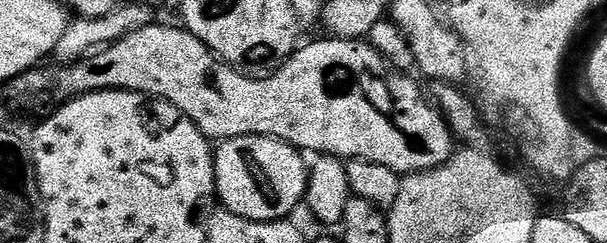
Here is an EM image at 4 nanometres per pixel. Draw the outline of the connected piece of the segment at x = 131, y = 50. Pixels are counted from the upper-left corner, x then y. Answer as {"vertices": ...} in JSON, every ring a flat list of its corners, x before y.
{"vertices":[[156,26,137,27,136,30,129,31,118,42,81,59,80,62,61,66,59,68,61,71,56,75,57,93,64,95,63,97,75,97,77,95,86,95,90,91,137,91,140,95,151,95,153,99,166,101,170,105,174,105,182,113,186,113,186,117,190,117,190,121,194,121,194,125,198,125,200,132,210,141,223,141,225,139,233,139,234,137,242,137,243,135,272,135,276,139,281,139,283,143,289,143,289,145,301,153,313,151,313,156,316,157,335,155,336,158,345,161,349,159,374,161,378,165,386,165,386,169,394,169,394,173,398,173,401,177,418,175,421,171,432,171,434,168,443,165,443,163,447,163,454,154,454,146,452,147,454,136,452,131,448,128,447,121,441,114,440,108,435,106,432,99,426,94,425,88,420,88,412,80,413,76,411,74,401,73,394,70,393,67,389,67,388,62,367,41,323,37,324,39,318,40,317,43,306,44,307,42,305,42,303,45,297,46,294,54,273,75,253,77,242,74,235,67,224,62,219,55,215,55,206,44,198,41,198,37,194,37,183,26]]}

